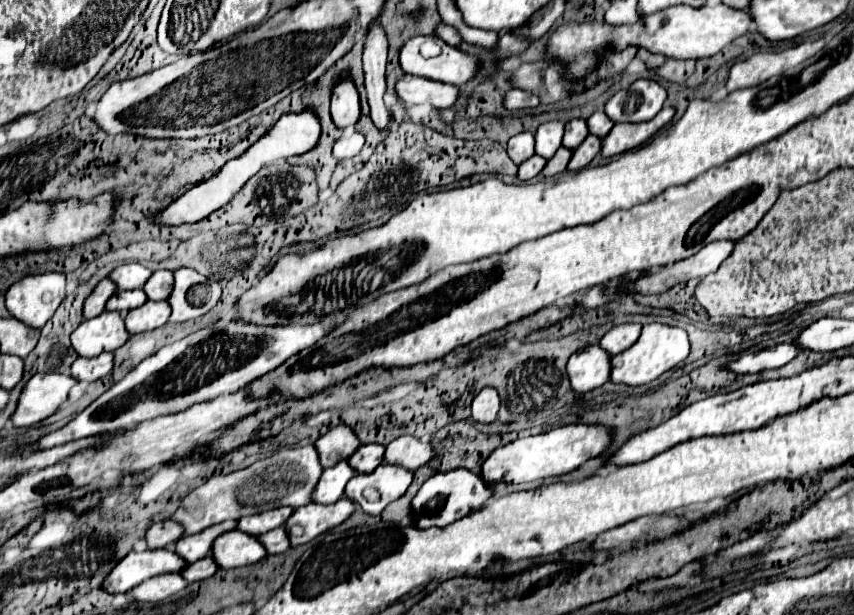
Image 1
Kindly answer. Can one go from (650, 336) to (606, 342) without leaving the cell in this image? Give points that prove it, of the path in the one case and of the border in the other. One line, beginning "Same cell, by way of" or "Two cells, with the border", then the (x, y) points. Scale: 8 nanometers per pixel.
Two cells, with the border (611, 356), (618, 355), (629, 349), (631, 345), (634, 345), (640, 337), (642, 326)

